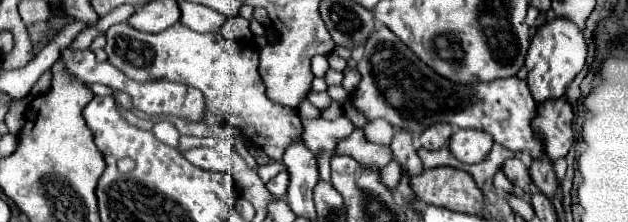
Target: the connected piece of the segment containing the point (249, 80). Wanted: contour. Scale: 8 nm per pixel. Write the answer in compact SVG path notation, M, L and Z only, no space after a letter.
M121 22L121 24L111 26L105 32L105 36L107 36L105 52L109 54L109 62L115 68L119 68L127 78L131 78L135 82L145 82L145 80L181 82L181 84L187 84L187 86L201 90L203 96L205 96L209 112L223 116L229 124L241 128L253 144L263 148L263 152L267 156L281 160L283 154L285 154L285 146L289 146L289 142L301 140L303 126L301 126L301 120L297 118L297 114L293 110L285 110L281 104L269 102L269 98L265 94L265 84L261 82L261 76L259 76L259 70L257 70L259 68L259 50L255 46L253 46L253 50L251 48L245 50L235 40L225 38L219 32L201 34L201 32L189 30L181 22L173 24L171 28L167 28L161 34L145 34L145 32L131 28L127 22Z

